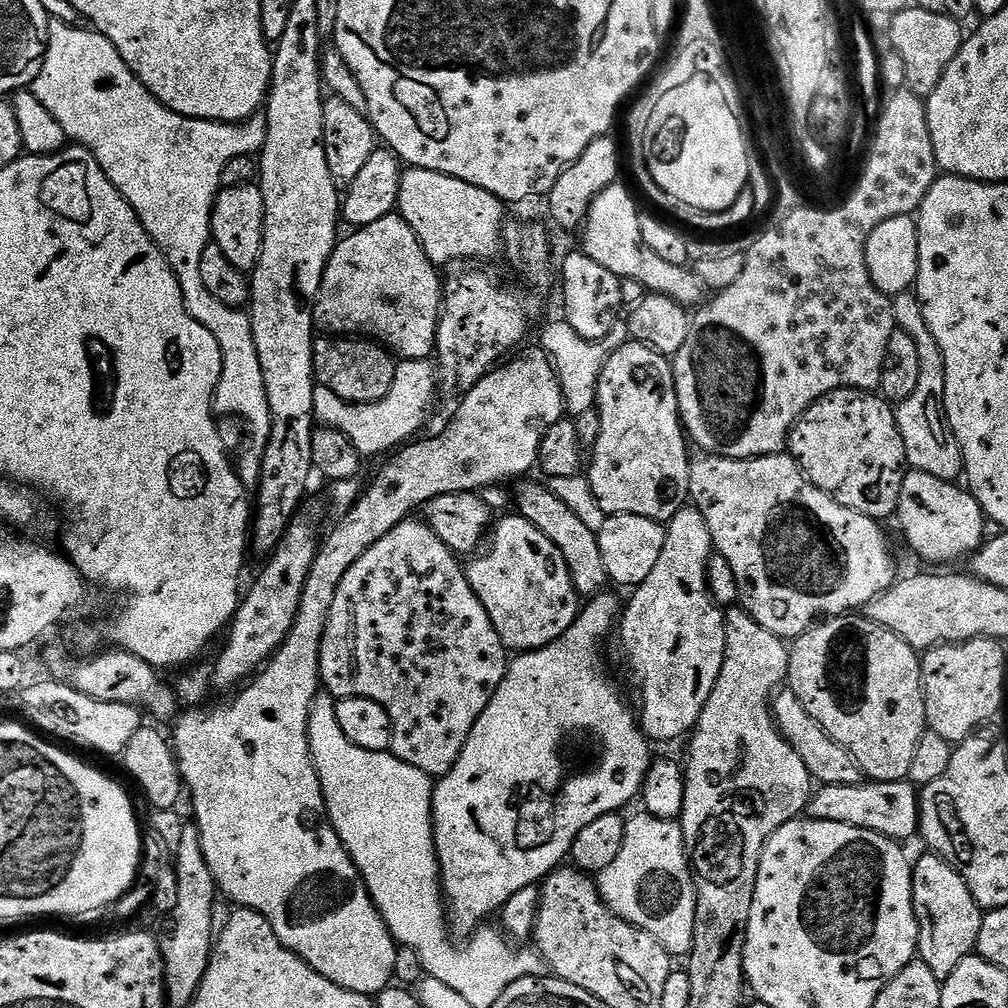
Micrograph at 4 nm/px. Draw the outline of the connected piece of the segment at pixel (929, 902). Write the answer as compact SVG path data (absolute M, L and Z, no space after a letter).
M924 854L920 861L912 864L912 901L916 911L916 921L920 927L920 947L918 949L918 959L934 974L944 981L950 974L954 974L954 969L958 967L958 962L962 958L973 955L978 942L978 930L982 930L982 909L980 903L970 894L970 886L958 874L958 870L953 864L947 864L941 856Z

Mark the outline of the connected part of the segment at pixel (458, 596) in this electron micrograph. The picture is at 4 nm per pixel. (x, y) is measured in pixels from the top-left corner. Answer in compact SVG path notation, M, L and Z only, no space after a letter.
M423 519L404 520L394 526L390 534L378 538L378 542L374 542L374 546L370 546L370 550L366 550L366 554L362 554L362 558L358 558L358 562L354 562L350 570L346 570L346 574L338 582L338 594L334 594L334 606L330 606L324 637L320 639L320 678L328 695L342 700L357 696L378 702L378 706L382 706L392 719L392 755L433 778L445 776L452 769L466 746L466 738L470 738L470 730L474 730L474 722L478 722L482 710L486 710L490 698L507 674L510 663L510 653L502 638L498 638L498 630L494 630L494 622L490 622L486 606L478 602L478 594L474 594L470 586L467 571L456 560L459 560L457 553L451 552L446 542L442 542L442 538L438 538L438 534L434 534L434 530L430 530Z

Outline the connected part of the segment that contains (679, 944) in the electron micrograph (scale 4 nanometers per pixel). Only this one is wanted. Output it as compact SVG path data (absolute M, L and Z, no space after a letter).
M647 814L629 819L624 826L622 850L618 858L598 873L598 887L604 905L616 915L617 921L624 920L633 929L650 934L673 958L687 957L692 950L694 918L696 917L696 884L692 880L692 869L684 847L684 832L676 820L662 821Z

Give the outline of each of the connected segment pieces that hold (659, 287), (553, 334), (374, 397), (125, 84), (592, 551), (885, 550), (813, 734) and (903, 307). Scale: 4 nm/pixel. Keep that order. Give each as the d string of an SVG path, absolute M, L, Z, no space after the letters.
M611 184L606 190L602 190L602 194L598 194L598 198L594 198L582 228L582 251L594 258L594 262L606 266L610 274L620 277L621 280L640 282L649 293L665 296L685 306L696 303L699 305L705 299L706 292L700 287L695 273L685 266L674 266L663 258L658 258L658 254L654 254L654 250L650 250L650 246L642 242L642 230L638 230L641 209L636 209L635 198L622 184Z
M557 318L553 324L545 326L540 340L539 343L548 353L552 361L552 367L555 368L556 375L560 378L560 389L564 395L565 409L575 417L578 414L586 414L586 410L595 408L598 378L602 366L608 361L610 353L629 343L630 337L628 321L624 318L616 320L614 326L610 326L610 334L606 334L606 338L601 340L582 338L582 334L578 334L578 330L571 328L567 320Z
M337 335L320 339L312 346L312 365L319 387L338 394L347 404L369 404L386 398L390 386L394 386L397 361L383 344L367 338Z
M49 19L48 53L44 55L44 65L38 78L31 83L30 90L38 102L42 102L42 106L46 106L54 118L58 118L58 126L62 126L65 137L94 154L106 178L110 178L112 185L128 199L128 205L138 214L146 234L150 234L161 254L168 259L168 265L178 278L178 286L182 286L182 298L190 318L206 326L206 330L218 338L218 346L222 350L222 374L216 387L214 408L221 417L248 423L248 432L246 428L242 447L234 463L245 489L255 489L260 481L262 458L272 429L270 402L266 398L266 384L262 382L262 364L258 362L258 346L254 346L254 330L249 313L244 308L231 308L226 306L226 302L218 302L218 298L206 290L202 282L202 250L206 250L212 240L212 207L216 205L216 196L222 187L220 179L228 163L239 156L255 157L266 142L263 115L257 114L238 124L223 124L217 120L191 120L189 116L178 114L158 102L158 98L146 90L146 86L132 73L130 66L126 66L118 50L101 32L76 27L80 26Z
M524 478L515 485L515 488L515 511L530 522L534 522L534 526L538 526L538 530L542 530L542 534L546 534L546 538L550 538L550 542L554 542L558 550L562 550L562 558L566 558L566 566L570 566L570 578L581 597L591 598L603 593L607 589L604 587L609 587L610 581L606 574L606 566L602 562L602 550L598 546L596 533L551 491L547 483L535 484L532 478Z
M700 454L697 457L697 460L695 457L691 461L688 469L688 494L691 503L700 511L702 518L706 518L706 526L710 528L713 549L728 563L728 568L732 571L733 578L736 579L736 588L740 591L741 601L739 600L739 603L766 630L770 630L770 634L781 638L801 636L821 618L842 616L867 609L868 603L874 597L882 595L887 588L891 588L896 583L898 579L896 560L892 557L892 548L888 545L883 530L880 529L883 527L872 517L858 514L858 510L850 510L846 506L834 502L834 498L830 498L830 494L818 490L818 486L814 486L805 478L804 471L796 465L796 460L792 455L755 456L753 460L735 460L711 454Z
M791 690L777 691L770 707L776 727L780 729L786 742L790 742L794 754L802 758L802 763L806 765L806 770L817 785L854 786L861 783L862 773L858 762L854 762L852 755L842 746L838 746L838 742L834 742L834 738L830 738L830 734L826 734L826 730L822 730L822 726L818 726L814 718L810 718L810 714L806 714L806 706L798 702Z
M915 291L895 296L892 300L892 316L897 329L914 338L914 346L918 346L918 359L922 361L922 374L918 374L918 386L914 394L910 394L910 398L906 398L895 409L898 430L904 439L905 461L917 472L934 474L934 478L943 480L959 481L964 476L964 455L958 446L958 438L948 425L944 409L946 366L934 334L930 334L930 326L926 326L926 318Z

